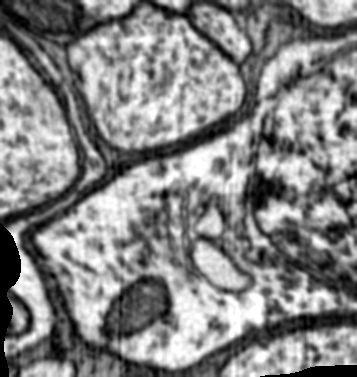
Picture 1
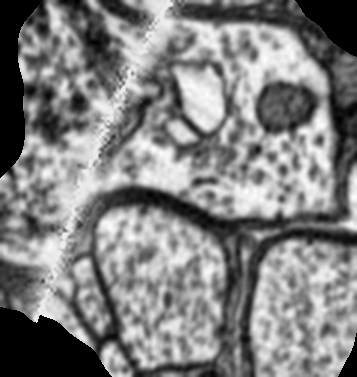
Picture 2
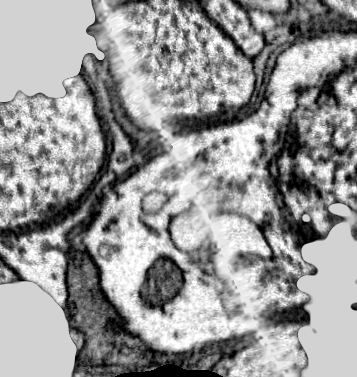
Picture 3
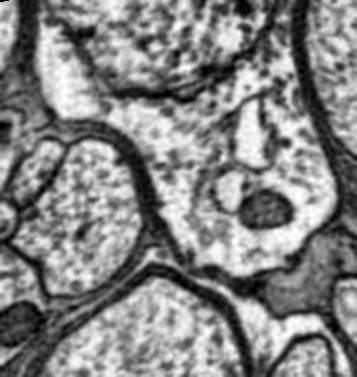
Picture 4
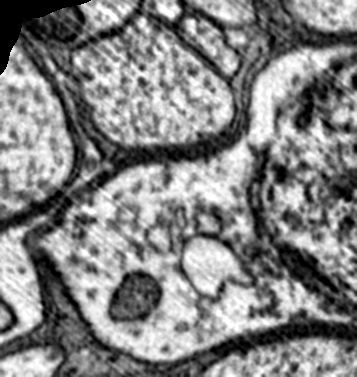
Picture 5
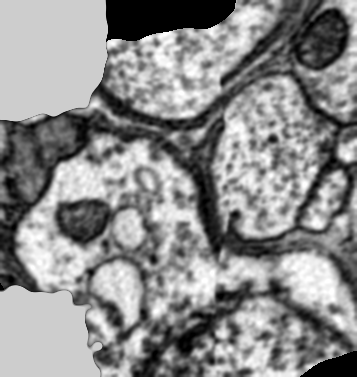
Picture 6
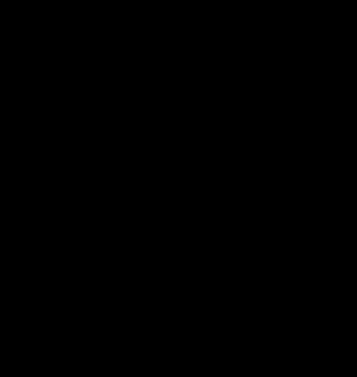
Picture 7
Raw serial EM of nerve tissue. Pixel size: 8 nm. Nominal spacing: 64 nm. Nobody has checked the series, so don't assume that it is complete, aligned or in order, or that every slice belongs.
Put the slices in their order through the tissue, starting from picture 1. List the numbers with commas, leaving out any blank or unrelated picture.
1, 2, 5, 3, 6, 4

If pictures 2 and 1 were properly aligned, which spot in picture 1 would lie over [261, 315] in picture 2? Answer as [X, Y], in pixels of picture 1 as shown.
[52, 112]

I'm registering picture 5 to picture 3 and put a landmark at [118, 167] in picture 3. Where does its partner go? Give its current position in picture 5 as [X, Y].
[92, 174]

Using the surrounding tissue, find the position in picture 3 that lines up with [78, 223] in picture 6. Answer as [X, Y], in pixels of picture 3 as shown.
[169, 279]

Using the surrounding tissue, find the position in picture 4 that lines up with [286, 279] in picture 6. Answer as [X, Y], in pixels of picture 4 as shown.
[87, 99]

